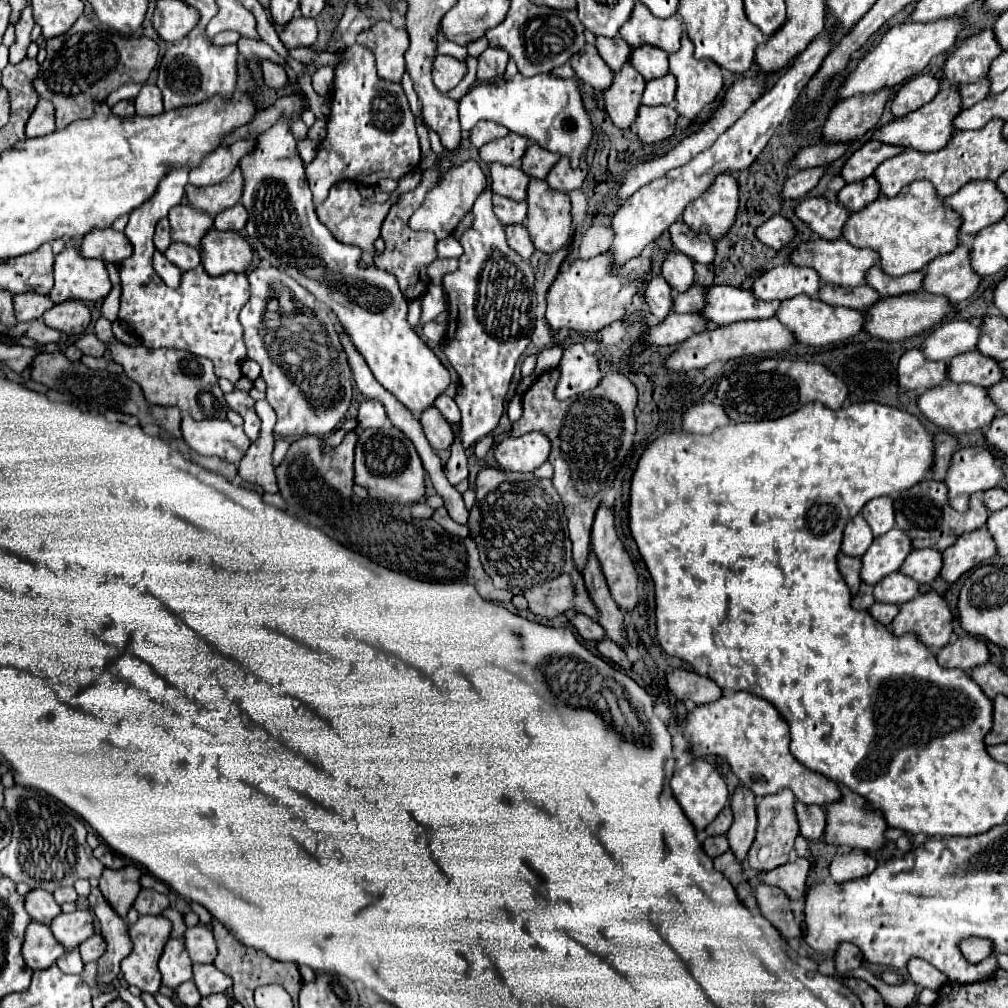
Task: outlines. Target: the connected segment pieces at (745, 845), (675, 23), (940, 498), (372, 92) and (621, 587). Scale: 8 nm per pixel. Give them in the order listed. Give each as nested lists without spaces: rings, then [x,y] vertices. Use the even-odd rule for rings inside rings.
[[[738,787],[732,795],[732,813],[734,813],[734,823],[728,829],[726,837],[730,843],[730,851],[736,855],[740,863],[746,861],[746,853],[752,847],[754,835],[756,835],[756,803],[754,795],[750,789]]]
[[[636,1],[630,19],[620,27],[618,35],[632,47],[648,43],[664,49],[666,53],[674,53],[680,47],[682,21],[674,15],[658,19],[650,13],[650,9],[646,9],[646,5]]]
[[[924,479],[914,487],[902,491],[894,499],[894,511],[896,511],[896,525],[910,537],[912,549],[930,547],[936,551],[944,551],[946,547],[950,547],[962,533],[982,527],[988,517],[988,509],[982,503],[982,493],[974,493],[970,497],[968,511],[958,513],[946,503],[946,485],[942,481],[932,479]]]
[[[358,43],[346,47],[336,67],[326,139],[318,145],[314,161],[306,165],[314,205],[320,205],[338,181],[350,179],[360,185],[376,185],[382,179],[398,181],[402,175],[414,171],[418,163],[420,143],[402,85],[378,77],[370,49]]]
[[[600,507],[596,511],[596,519],[594,519],[594,527],[592,527],[592,537],[590,537],[590,551],[600,561],[602,573],[606,577],[606,585],[608,585],[610,595],[616,601],[616,605],[620,609],[626,609],[626,611],[634,609],[636,603],[638,603],[638,593],[636,593],[638,577],[636,577],[636,571],[634,571],[634,565],[632,565],[630,557],[626,555],[622,543],[616,537],[616,531],[614,531],[614,515],[606,507]]]

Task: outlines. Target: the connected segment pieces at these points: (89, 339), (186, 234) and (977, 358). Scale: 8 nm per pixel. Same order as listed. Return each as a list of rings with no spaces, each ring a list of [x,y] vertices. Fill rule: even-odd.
[[[84,333],[82,337],[76,339],[74,345],[76,345],[84,355],[94,355],[94,357],[102,357],[104,351],[106,351],[104,343],[102,343],[94,333]]]
[[[176,205],[170,209],[172,241],[182,241],[192,247],[200,247],[202,235],[214,225],[214,219],[190,205]]]
[[[966,351],[948,363],[948,379],[952,383],[972,383],[988,389],[1002,379],[1002,373],[994,359],[978,351]]]

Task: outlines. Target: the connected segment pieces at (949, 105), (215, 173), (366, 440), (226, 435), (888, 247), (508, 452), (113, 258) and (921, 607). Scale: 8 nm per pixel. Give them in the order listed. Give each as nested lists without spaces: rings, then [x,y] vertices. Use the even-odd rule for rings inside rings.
[[[942,85],[940,93],[926,105],[922,105],[920,109],[894,119],[892,123],[876,129],[876,133],[872,135],[874,141],[882,141],[886,145],[896,145],[902,149],[916,149],[916,151],[938,151],[942,149],[948,139],[952,137],[952,119],[956,117],[956,113],[960,111],[960,95],[956,91],[956,85]]]
[[[236,141],[228,147],[214,149],[212,153],[204,155],[198,167],[190,169],[188,183],[194,187],[206,187],[224,181],[250,147],[254,147],[254,141]]]
[[[396,427],[392,429],[364,429],[356,443],[356,483],[368,489],[372,499],[396,501],[412,505],[424,497],[426,471],[412,445],[412,441]]]
[[[182,417],[182,439],[190,449],[206,457],[220,457],[230,463],[238,463],[246,449],[250,447],[250,439],[242,431],[242,427],[234,427],[230,421],[194,421],[192,417]],[[240,437],[242,437],[242,455],[240,455]]]
[[[914,181],[898,193],[898,197],[878,197],[862,211],[852,213],[842,229],[842,237],[854,247],[870,247],[878,251],[882,271],[898,277],[902,273],[922,271],[928,261],[938,255],[952,253],[958,245],[958,215],[942,205],[928,181]]]
[[[542,433],[506,437],[494,447],[494,459],[504,471],[528,473],[540,467],[550,453],[550,443]]]
[[[110,227],[94,229],[82,237],[80,253],[84,257],[96,257],[106,263],[122,263],[132,255],[132,245],[124,233],[118,233]]]
[[[928,591],[924,595],[918,595],[916,599],[900,605],[900,613],[894,617],[890,629],[892,629],[892,633],[896,637],[902,637],[906,633],[914,633],[928,649],[938,651],[950,639],[950,633],[952,633],[952,615],[950,615],[948,605],[944,603],[944,599],[936,591]]]

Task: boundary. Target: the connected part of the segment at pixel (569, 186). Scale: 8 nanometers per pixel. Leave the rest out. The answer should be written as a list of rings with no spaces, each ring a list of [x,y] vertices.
[[[562,157],[562,159],[552,167],[552,171],[548,173],[546,181],[548,181],[550,187],[568,193],[568,191],[572,191],[572,189],[578,189],[578,187],[584,183],[586,173],[588,173],[588,163],[586,163],[584,159],[580,161],[578,169],[572,169],[570,159],[568,159],[568,157]]]

